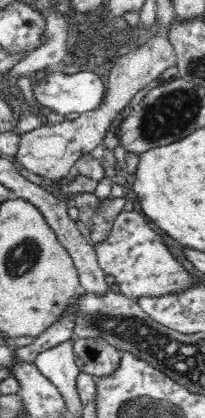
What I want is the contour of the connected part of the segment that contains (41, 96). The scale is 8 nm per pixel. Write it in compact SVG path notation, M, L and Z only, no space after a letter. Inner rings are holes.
M57 71L33 87L34 99L61 115L90 112L99 107L106 93L101 77L91 71L80 71L69 77Z

